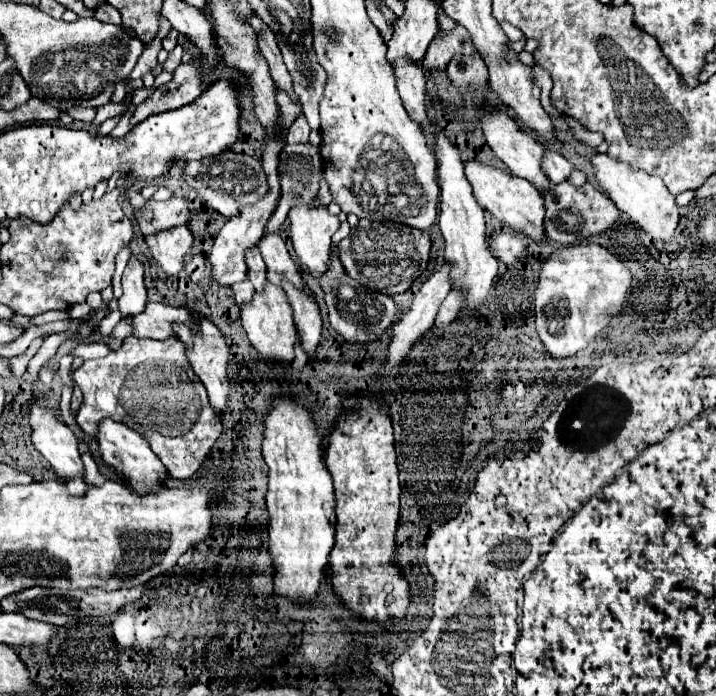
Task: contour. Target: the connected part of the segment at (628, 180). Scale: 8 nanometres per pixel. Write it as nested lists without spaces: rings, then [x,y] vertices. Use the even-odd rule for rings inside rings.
[[[594,154],[592,164],[594,164],[594,172],[596,172],[600,188],[644,232],[648,232],[654,240],[662,240],[662,242],[668,242],[674,236],[674,230],[676,230],[678,220],[680,220],[678,206],[674,202],[674,196],[668,192],[668,188],[662,184],[662,180],[658,176],[650,176],[650,174],[640,172],[640,170],[632,172],[624,162],[612,160],[606,154]]]

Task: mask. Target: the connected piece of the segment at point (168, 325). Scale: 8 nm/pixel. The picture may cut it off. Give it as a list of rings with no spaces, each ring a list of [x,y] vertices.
[[[148,302],[142,314],[126,320],[134,324],[136,336],[156,338],[156,340],[166,340],[170,336],[176,336],[172,324],[186,324],[192,332],[198,332],[200,328],[200,316],[190,314],[186,308],[172,308],[160,302]]]

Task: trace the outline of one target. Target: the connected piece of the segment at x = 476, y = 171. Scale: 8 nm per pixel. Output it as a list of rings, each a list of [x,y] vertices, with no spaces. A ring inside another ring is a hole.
[[[468,162],[466,164],[466,178],[472,184],[474,196],[478,204],[488,210],[492,216],[496,216],[502,224],[518,232],[520,236],[530,238],[536,244],[542,244],[548,240],[546,230],[544,230],[544,214],[546,208],[542,204],[542,194],[524,178],[506,174],[502,170],[496,170],[492,166],[484,166],[478,162]]]

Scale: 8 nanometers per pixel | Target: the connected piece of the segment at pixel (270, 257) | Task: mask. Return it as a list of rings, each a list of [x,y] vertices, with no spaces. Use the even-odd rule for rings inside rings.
[[[264,234],[264,238],[258,242],[258,248],[268,266],[268,282],[270,284],[282,286],[282,280],[288,280],[298,290],[304,292],[306,284],[302,280],[298,264],[290,258],[288,248],[286,248],[284,240],[280,238],[280,234]]]

